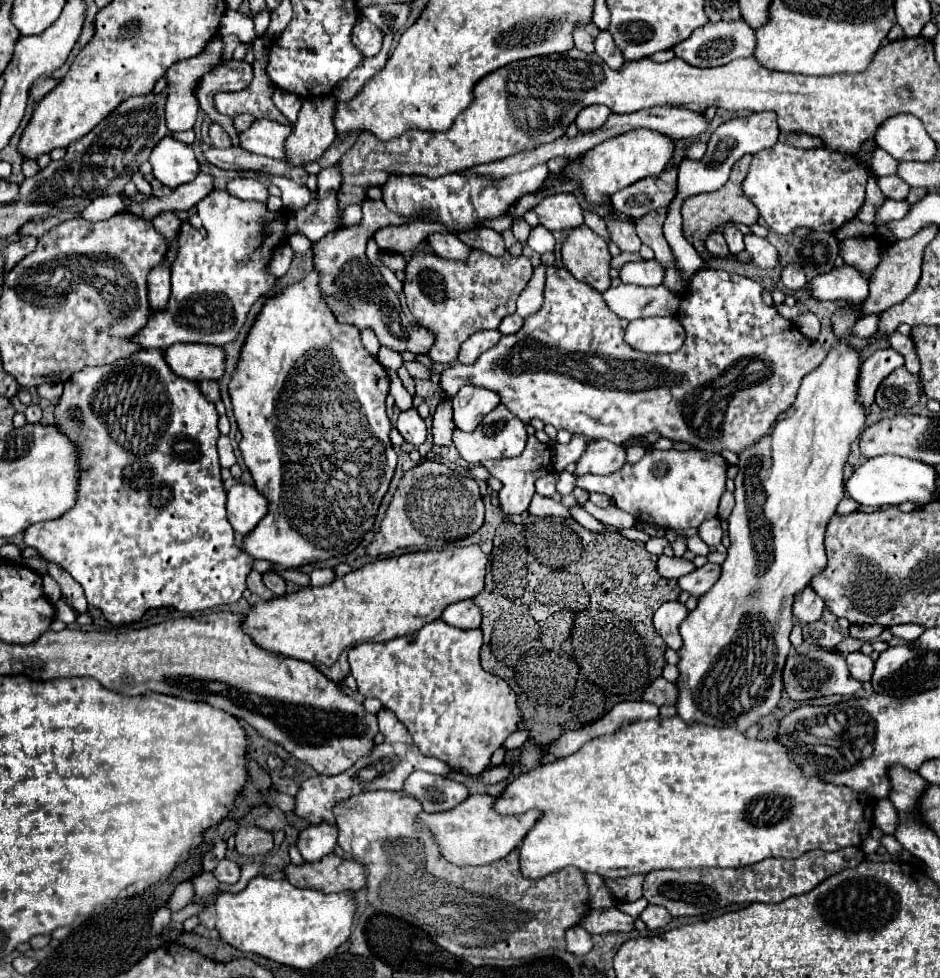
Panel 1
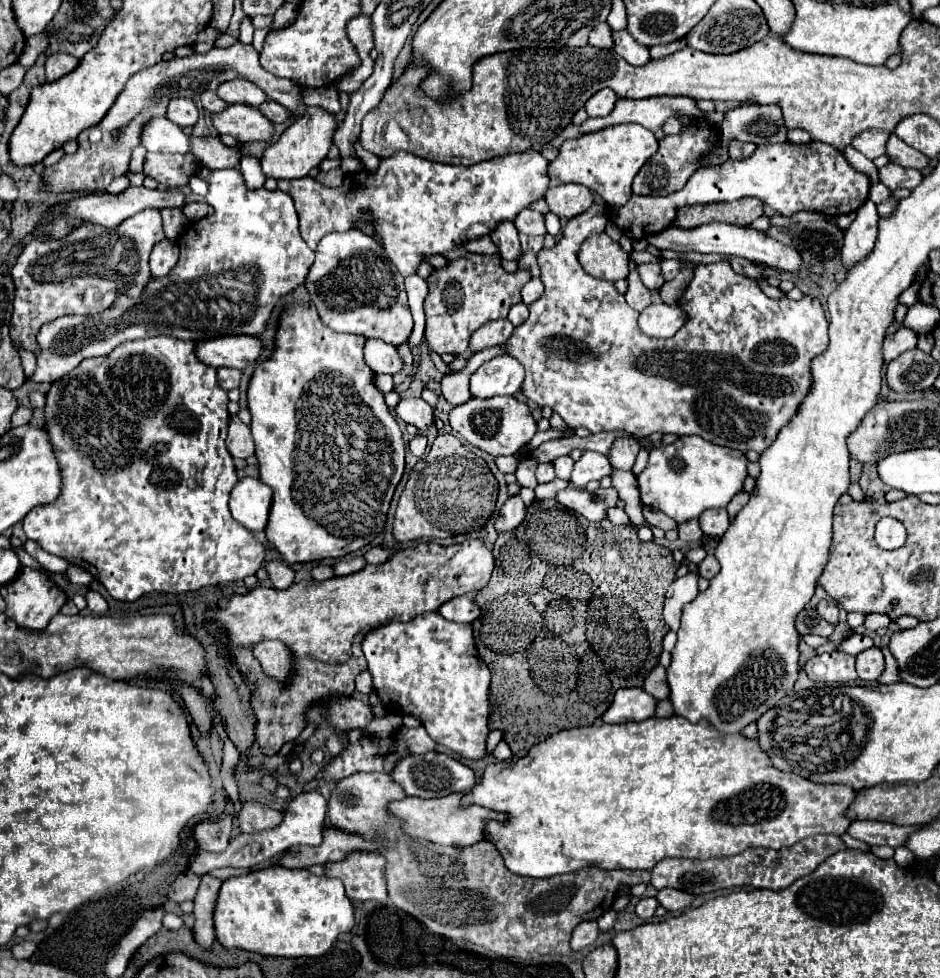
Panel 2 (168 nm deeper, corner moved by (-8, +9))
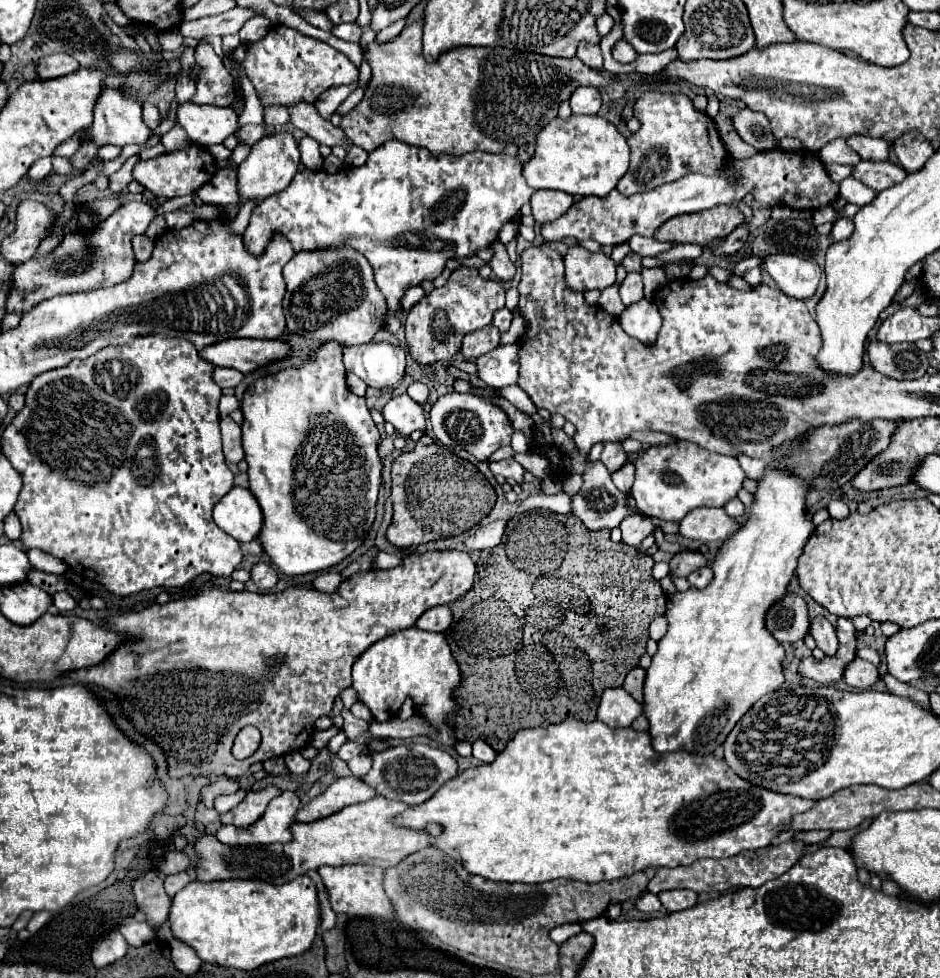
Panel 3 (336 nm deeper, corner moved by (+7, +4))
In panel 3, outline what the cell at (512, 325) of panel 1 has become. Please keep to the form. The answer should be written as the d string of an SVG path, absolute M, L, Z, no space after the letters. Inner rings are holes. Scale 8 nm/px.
M501 308L497 310L497 314L493 314L493 324L499 328L499 332L507 332L511 326L511 320L513 320L513 312L507 308Z

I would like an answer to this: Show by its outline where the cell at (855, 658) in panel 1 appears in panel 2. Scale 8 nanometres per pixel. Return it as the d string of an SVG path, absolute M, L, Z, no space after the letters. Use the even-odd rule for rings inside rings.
M870 647L856 657L858 677L864 681L876 681L884 671L884 655L878 647Z

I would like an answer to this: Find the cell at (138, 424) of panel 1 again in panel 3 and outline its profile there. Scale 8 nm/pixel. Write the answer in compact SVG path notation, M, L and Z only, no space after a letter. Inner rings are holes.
M141 336L131 340L125 346L109 346L99 350L97 354L85 360L73 360L63 368L49 370L33 380L27 390L27 402L17 418L5 428L1 436L1 452L9 458L13 466L17 466L23 476L23 490L13 508L17 518L21 520L23 534L21 544L25 550L39 548L59 560L63 560L71 570L85 578L93 578L107 592L115 596L129 596L141 590L151 588L181 588L191 582L199 574L211 574L215 578L231 578L235 568L241 564L241 546L239 542L225 534L211 516L213 506L231 490L233 474L225 464L221 452L221 434L219 434L219 398L221 388L211 378L213 366L203 362L195 350L195 346L185 338L165 338L165 336ZM171 452L179 452L177 460L169 460Z

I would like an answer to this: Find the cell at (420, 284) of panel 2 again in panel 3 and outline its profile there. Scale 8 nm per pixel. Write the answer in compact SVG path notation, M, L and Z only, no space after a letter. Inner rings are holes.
M411 286L405 294L403 294L403 300L401 300L401 308L403 308L403 312L409 312L421 298L425 296L425 292L423 292L423 288L421 286Z

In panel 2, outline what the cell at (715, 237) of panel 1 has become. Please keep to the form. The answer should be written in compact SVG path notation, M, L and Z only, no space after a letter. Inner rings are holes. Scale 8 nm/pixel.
M712 223L712 225L700 225L696 229L678 229L678 227L668 227L662 233L654 233L650 237L646 237L650 245L658 247L658 249L670 249L670 251L678 251L678 253L686 253L686 251L698 251L698 253L724 253L724 255L736 255L736 257L744 257L752 263L764 263L770 265L774 269L786 271L786 273L796 273L802 265L802 257L794 247L782 245L778 241L774 241L772 237L768 237L762 231L750 229L750 227L736 227L736 225L720 225L720 223Z

